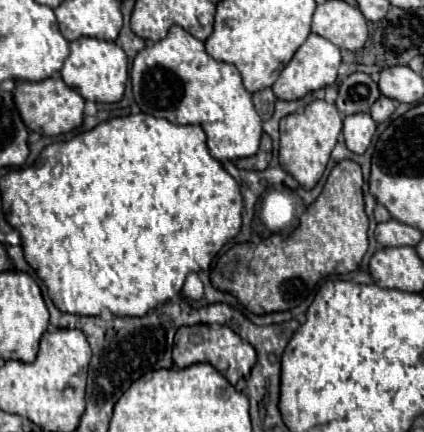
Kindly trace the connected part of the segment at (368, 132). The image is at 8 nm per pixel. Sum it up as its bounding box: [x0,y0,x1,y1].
[344,113,376,153]

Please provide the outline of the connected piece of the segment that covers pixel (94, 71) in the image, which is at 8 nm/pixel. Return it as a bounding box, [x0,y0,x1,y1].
[60,37,128,103]

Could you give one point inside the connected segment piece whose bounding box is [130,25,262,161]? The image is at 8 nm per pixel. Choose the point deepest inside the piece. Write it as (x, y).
(175, 78)

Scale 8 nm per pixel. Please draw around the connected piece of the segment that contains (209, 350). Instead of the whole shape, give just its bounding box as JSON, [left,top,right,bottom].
[174,325,256,385]

